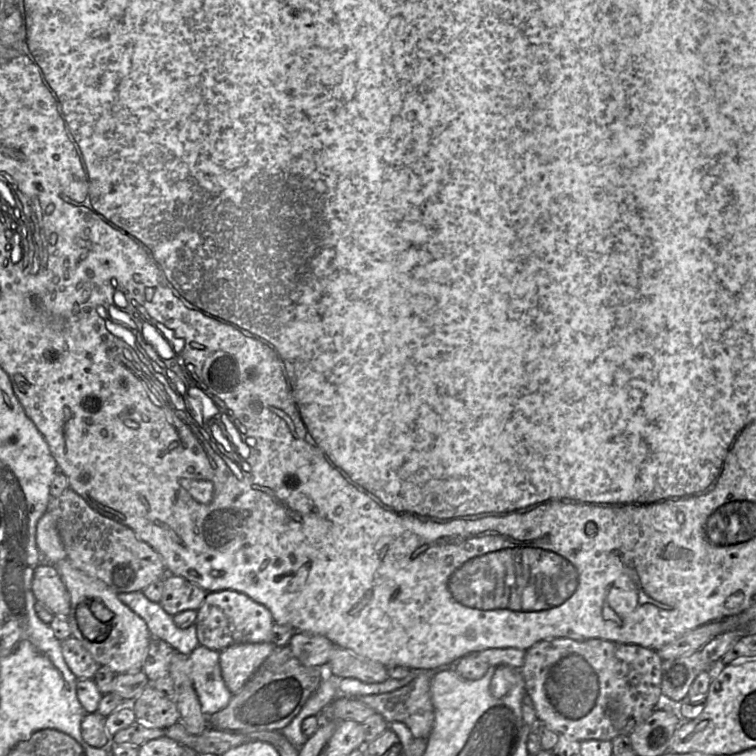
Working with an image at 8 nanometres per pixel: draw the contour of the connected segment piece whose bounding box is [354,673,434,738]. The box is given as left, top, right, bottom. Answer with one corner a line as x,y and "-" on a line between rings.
424,673
392,692
354,698
374,709
386,722
404,723
414,738
427,738
434,725
430,681

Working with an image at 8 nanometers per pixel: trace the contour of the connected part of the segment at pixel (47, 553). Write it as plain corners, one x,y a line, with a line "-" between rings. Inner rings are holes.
48,510
38,521
36,544
44,562
55,565
67,558
54,516

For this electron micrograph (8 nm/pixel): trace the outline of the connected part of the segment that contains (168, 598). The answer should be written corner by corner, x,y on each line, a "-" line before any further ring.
167,574
164,578
161,607
169,614
176,615
185,610
198,610
207,593
198,585
181,576

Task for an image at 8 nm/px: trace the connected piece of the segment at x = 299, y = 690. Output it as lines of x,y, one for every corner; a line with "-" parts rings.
288,646
275,647
228,705
209,717
209,727
240,734
281,731
315,693
321,678
320,667
303,665

